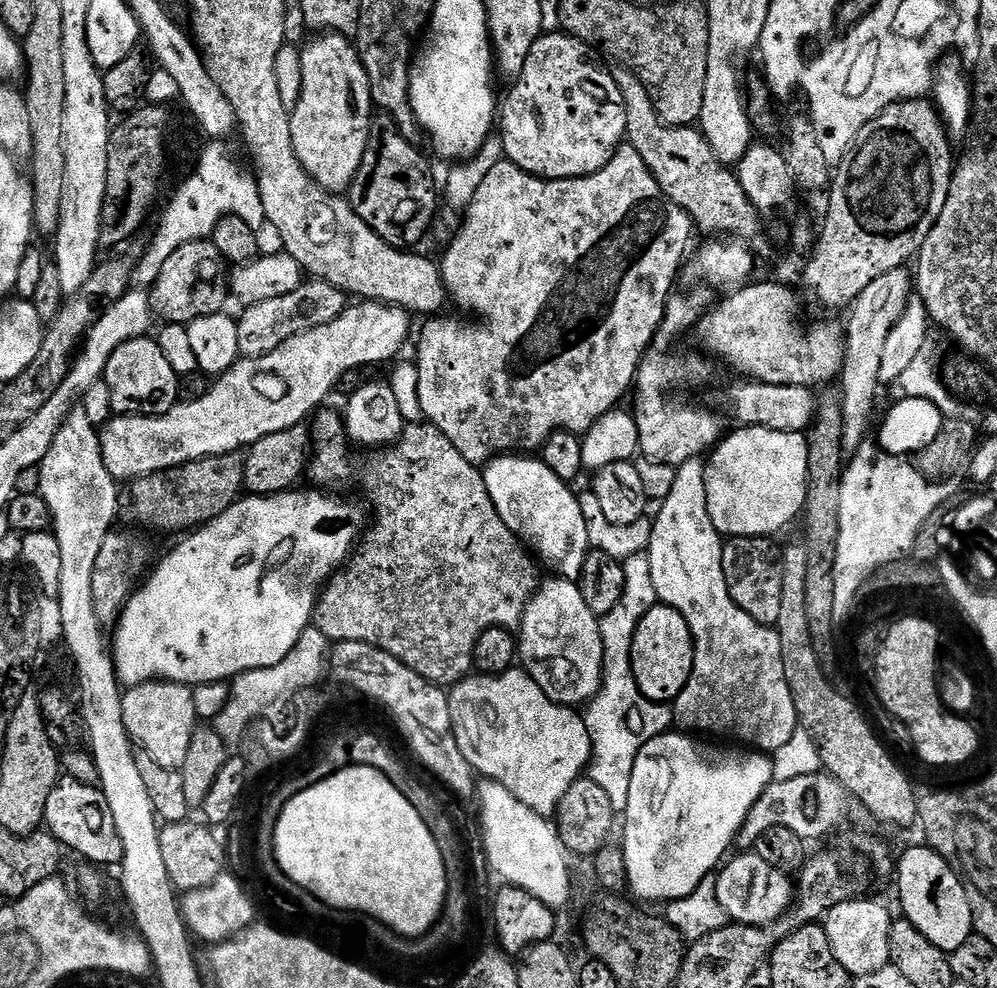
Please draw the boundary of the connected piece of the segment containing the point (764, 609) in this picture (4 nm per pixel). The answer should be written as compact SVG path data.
M734 536L725 543L722 554L722 570L726 574L730 598L734 598L754 622L769 626L776 625L782 607L782 548L776 542L767 536Z

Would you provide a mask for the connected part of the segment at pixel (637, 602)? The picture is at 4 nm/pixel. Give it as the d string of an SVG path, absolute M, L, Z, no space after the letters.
M641 554L625 559L623 565L625 592L621 602L609 613L599 617L604 643L604 678L600 682L599 692L588 701L583 713L592 739L592 761L588 767L588 778L606 790L611 805L618 814L625 813L628 809L630 778L638 754L646 742L655 736L664 735L674 724L672 709L668 704L658 704L640 693L632 669L632 643L636 637L636 628L641 618L658 604L654 578L650 578L650 562L647 555Z

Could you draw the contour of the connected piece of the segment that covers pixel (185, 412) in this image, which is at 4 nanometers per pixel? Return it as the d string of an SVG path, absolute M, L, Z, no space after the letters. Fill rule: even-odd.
M356 302L353 304L356 304L353 308L352 305L345 307L341 316L334 318L334 322L326 322L326 326L318 326L317 328L310 329L308 332L298 334L294 338L282 342L282 346L278 346L278 350L270 350L265 356L250 356L237 360L234 367L229 368L223 376L219 377L219 379L209 387L208 393L206 393L201 400L177 402L165 416L113 415L112 419L109 420L103 428L99 429L102 458L106 462L106 470L110 470L110 474L118 482L131 482L135 480L137 476L154 475L156 472L164 472L171 468L181 468L184 464L194 463L204 457L239 453L241 450L247 449L249 446L256 444L259 440L266 438L270 434L278 434L278 430L286 430L295 424L305 423L305 421L323 405L320 403L327 398L328 391L330 391L347 372L352 372L355 368L364 368L367 364L386 363L391 356L396 356L403 350L404 343L408 340L408 331L412 328L413 317L405 312L403 308L394 308L386 304L378 304L375 302Z

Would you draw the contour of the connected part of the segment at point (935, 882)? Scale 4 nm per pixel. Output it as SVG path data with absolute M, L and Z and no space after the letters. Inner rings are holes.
M933 848L906 849L896 868L896 884L900 887L900 904L904 907L903 919L930 938L934 946L950 954L973 936L972 911L966 890L956 871Z

